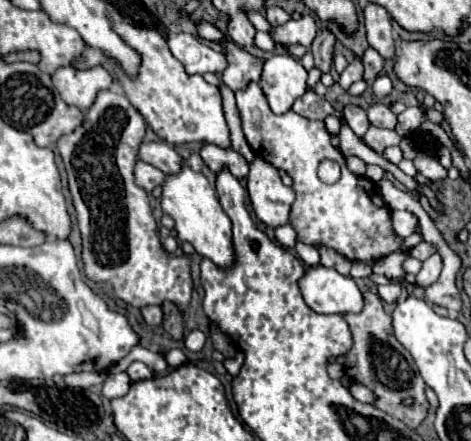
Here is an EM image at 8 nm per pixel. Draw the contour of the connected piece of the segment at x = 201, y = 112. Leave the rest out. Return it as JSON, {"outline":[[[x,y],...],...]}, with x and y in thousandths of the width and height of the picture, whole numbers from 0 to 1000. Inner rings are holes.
{"outline":[[[238,41],[242,68],[285,109],[301,122],[301,150],[289,181],[272,181],[251,150],[246,172],[268,204],[272,227],[289,249],[306,263],[306,272],[323,286],[327,304],[348,313],[361,327],[391,327],[391,322],[450,322],[467,336],[488,340],[488,299],[476,272],[471,254],[471,222],[463,195],[442,190],[420,168],[399,168],[391,150],[365,127],[352,91],[340,73],[318,68],[312,61],[289,59],[274,45],[251,50]]]}

